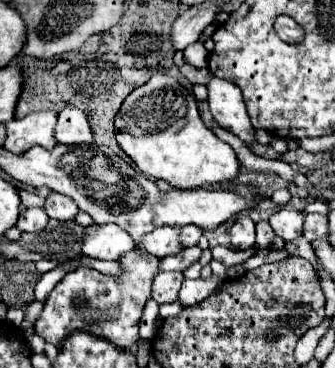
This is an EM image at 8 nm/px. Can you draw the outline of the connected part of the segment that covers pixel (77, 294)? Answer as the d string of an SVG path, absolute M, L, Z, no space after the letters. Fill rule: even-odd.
M139 248L119 258L123 274L107 276L91 268L77 268L51 290L45 300L43 316L35 324L35 332L41 334L49 344L59 346L71 332L89 332L109 340L119 348L129 348L139 340L139 322L143 316L145 302L151 298L151 282L159 274L159 258L141 252ZM85 318L99 318L85 322Z

